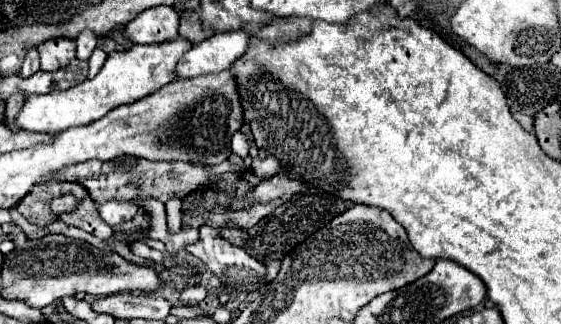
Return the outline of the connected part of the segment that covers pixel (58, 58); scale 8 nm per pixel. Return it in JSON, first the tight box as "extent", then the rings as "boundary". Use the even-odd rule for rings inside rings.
{"extent":[41,39,75,71],"boundary":[[[49,39],[49,43],[41,43],[41,69],[57,71],[65,67],[75,57],[75,39]]]}

